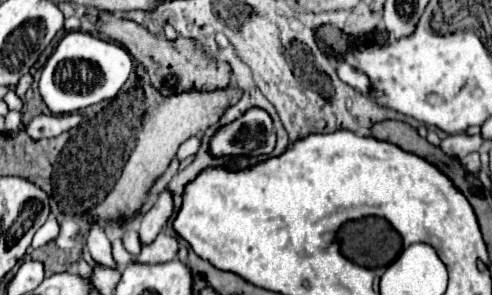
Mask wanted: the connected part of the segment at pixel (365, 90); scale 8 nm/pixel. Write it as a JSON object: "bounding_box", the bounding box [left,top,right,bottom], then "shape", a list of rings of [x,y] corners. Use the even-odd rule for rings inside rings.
{"bounding_box":[336,60,372,94],"shape":[[[340,60],[340,64],[338,64],[336,72],[338,72],[338,76],[340,76],[340,78],[342,78],[346,84],[350,84],[352,88],[360,90],[362,94],[370,94],[372,84],[370,84],[368,76],[364,76],[364,72],[360,72],[358,68],[350,66],[346,60]]]}

